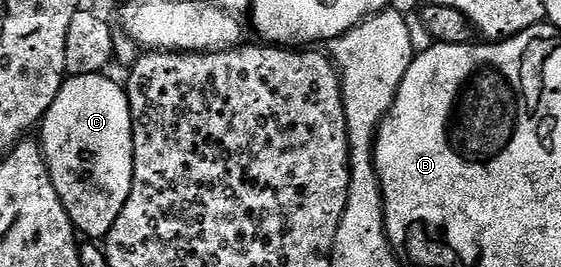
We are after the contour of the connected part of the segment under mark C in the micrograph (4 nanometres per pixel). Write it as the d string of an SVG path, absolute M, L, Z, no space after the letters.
M105 73L69 77L62 83L59 95L55 95L55 103L41 118L40 129L39 144L45 153L45 166L67 215L73 220L74 230L81 235L86 233L84 236L89 239L104 239L115 227L133 182L133 120L125 85L112 81Z

